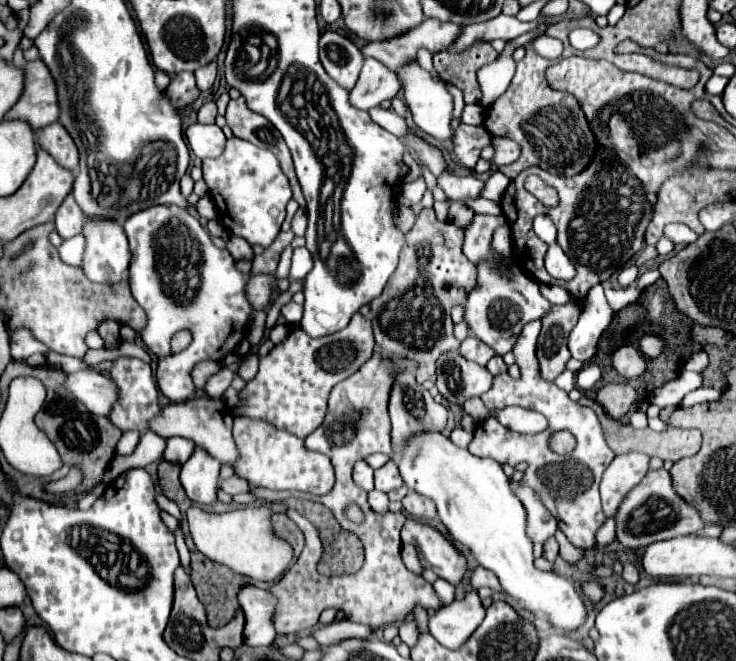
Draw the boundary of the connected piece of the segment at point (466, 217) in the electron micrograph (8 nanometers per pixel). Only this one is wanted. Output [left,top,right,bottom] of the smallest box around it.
[448,200,474,230]

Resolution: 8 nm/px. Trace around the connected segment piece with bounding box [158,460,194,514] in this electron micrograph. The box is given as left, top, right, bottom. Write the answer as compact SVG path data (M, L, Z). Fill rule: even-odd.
M162 460L158 464L158 484L160 484L164 496L174 500L184 514L194 502L186 496L178 476L180 476L180 464L172 464L172 462L166 462L166 460Z

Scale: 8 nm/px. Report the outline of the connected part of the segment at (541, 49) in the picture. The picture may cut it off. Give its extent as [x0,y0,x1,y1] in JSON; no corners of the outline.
[532,36,562,60]

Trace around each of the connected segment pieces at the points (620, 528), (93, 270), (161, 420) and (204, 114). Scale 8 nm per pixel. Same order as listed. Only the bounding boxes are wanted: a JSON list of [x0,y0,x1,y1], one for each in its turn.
[[616,470,706,550],[82,220,130,284],[150,396,238,464],[198,102,216,124]]

